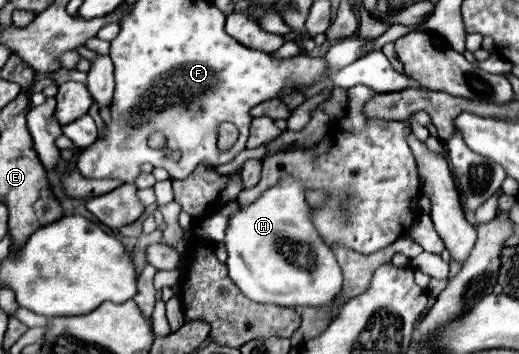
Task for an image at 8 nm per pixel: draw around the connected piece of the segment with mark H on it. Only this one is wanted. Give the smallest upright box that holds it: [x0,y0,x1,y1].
[224,174,342,306]

